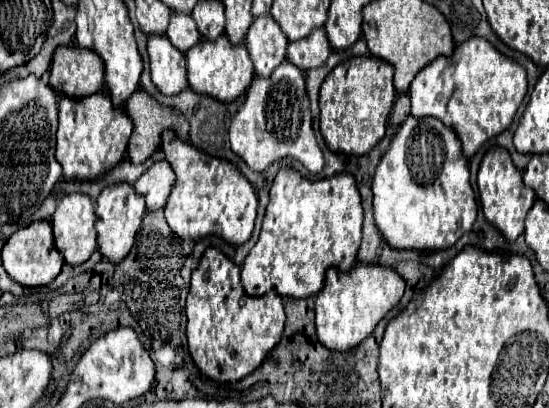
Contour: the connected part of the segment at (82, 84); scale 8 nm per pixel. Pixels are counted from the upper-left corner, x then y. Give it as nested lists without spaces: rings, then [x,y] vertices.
[[[81,46],[57,48],[49,84],[65,96],[83,98],[105,88],[105,68],[97,52]]]

